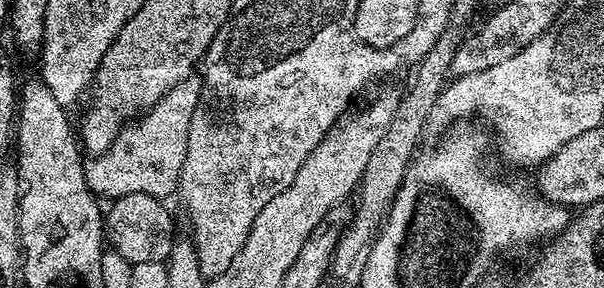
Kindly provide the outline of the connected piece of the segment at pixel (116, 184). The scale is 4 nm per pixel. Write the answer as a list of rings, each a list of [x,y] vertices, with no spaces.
[[[184,82],[172,87],[140,116],[139,121],[126,122],[107,150],[85,163],[85,180],[94,196],[106,195],[106,200],[112,201],[131,193],[147,193],[164,200],[165,195],[172,191],[174,194],[181,181],[191,117],[199,98],[198,88],[189,86],[188,82]]]

